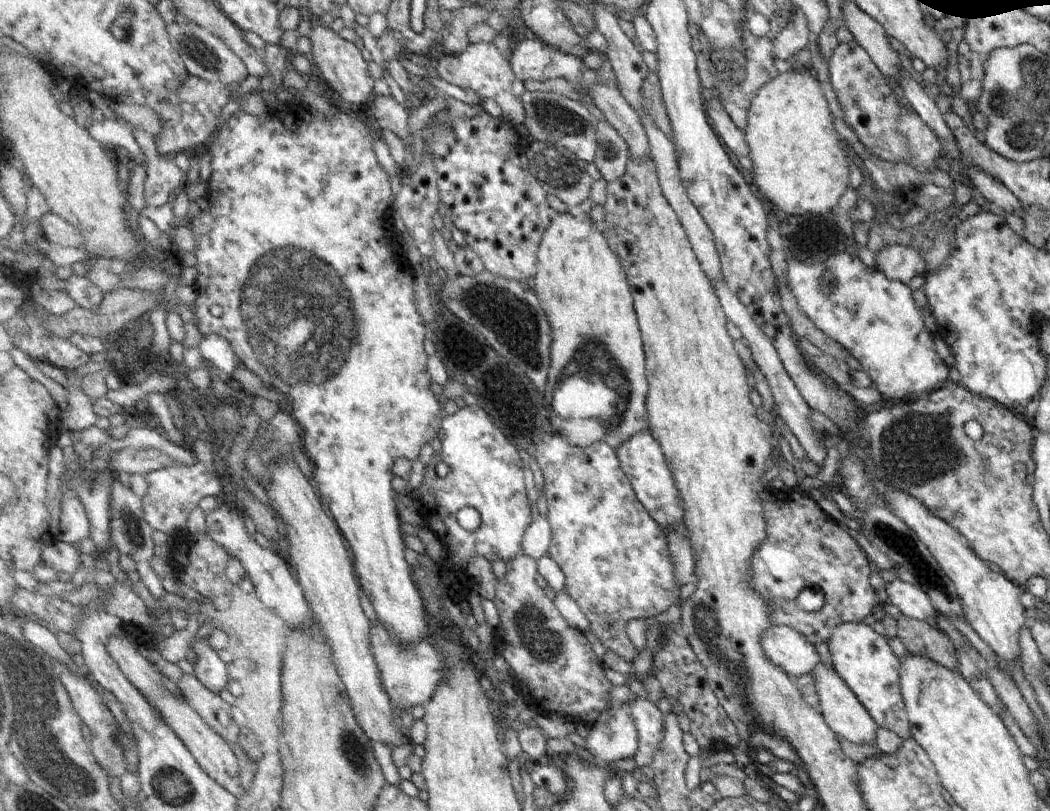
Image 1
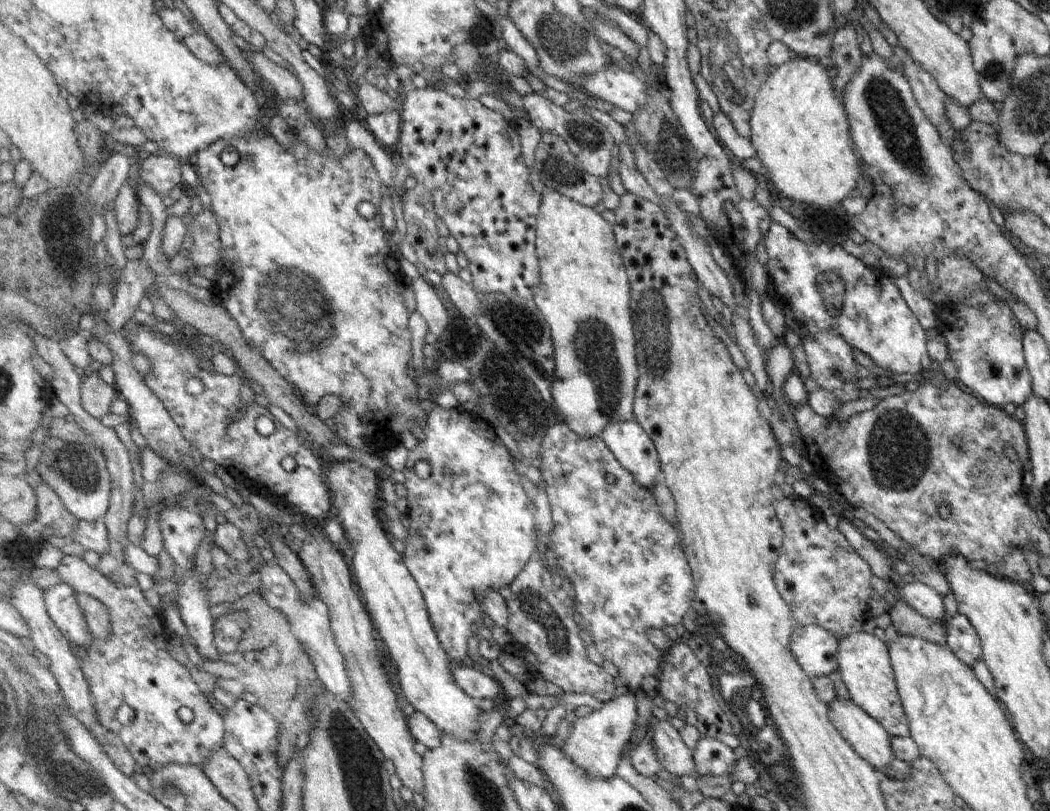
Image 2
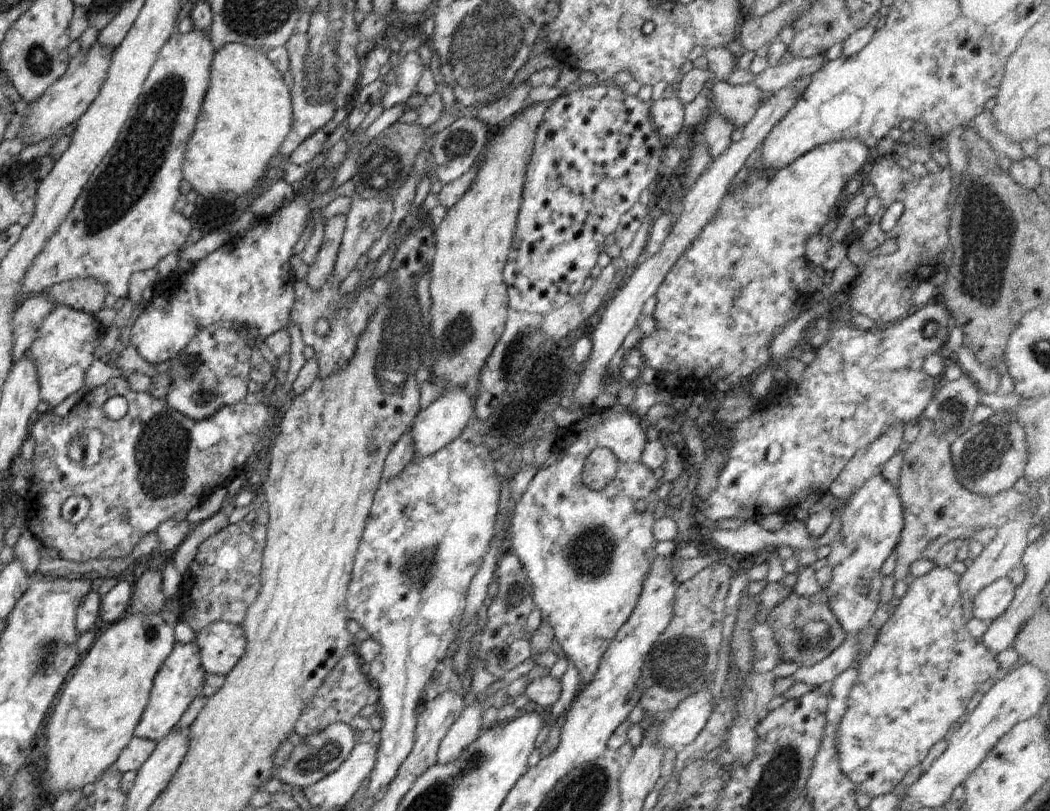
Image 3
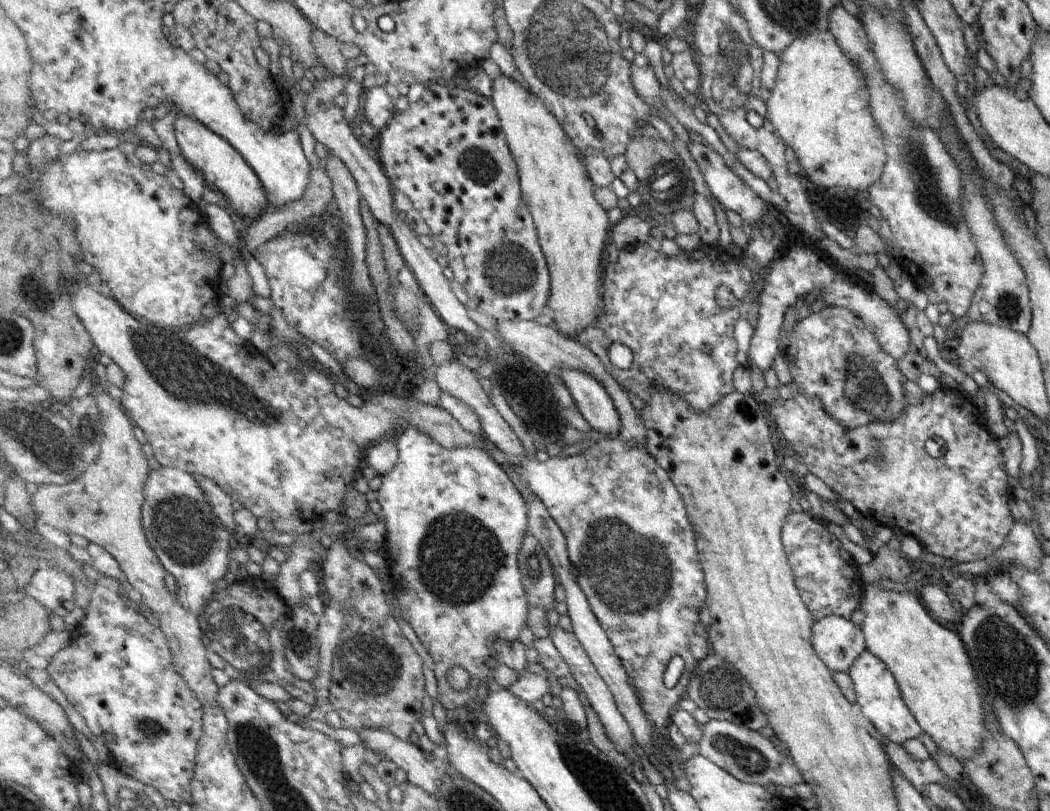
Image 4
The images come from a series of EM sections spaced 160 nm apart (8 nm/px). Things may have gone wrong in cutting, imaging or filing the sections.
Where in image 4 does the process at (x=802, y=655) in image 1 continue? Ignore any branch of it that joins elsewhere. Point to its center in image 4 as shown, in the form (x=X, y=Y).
(x=839, y=643)

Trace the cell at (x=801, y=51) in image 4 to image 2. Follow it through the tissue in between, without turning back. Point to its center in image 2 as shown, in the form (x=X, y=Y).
(x=798, y=129)

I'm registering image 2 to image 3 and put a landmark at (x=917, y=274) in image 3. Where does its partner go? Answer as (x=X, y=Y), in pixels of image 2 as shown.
(x=132, y=274)

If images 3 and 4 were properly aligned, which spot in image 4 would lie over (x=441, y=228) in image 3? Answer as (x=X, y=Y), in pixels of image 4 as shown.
(x=608, y=228)

